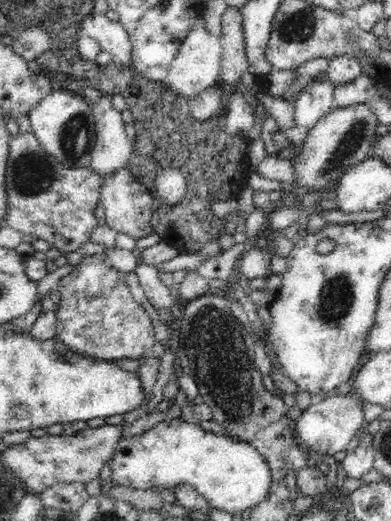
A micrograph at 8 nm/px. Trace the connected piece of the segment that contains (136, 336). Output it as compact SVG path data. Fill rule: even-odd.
M98 253L91 257L83 256L72 271L59 279L57 290L61 295L61 302L57 305L56 338L64 346L76 354L84 354L99 360L116 361L118 359L140 359L150 354L155 343L154 328L144 307L136 303L130 287L126 284L125 271L118 271L105 253Z

